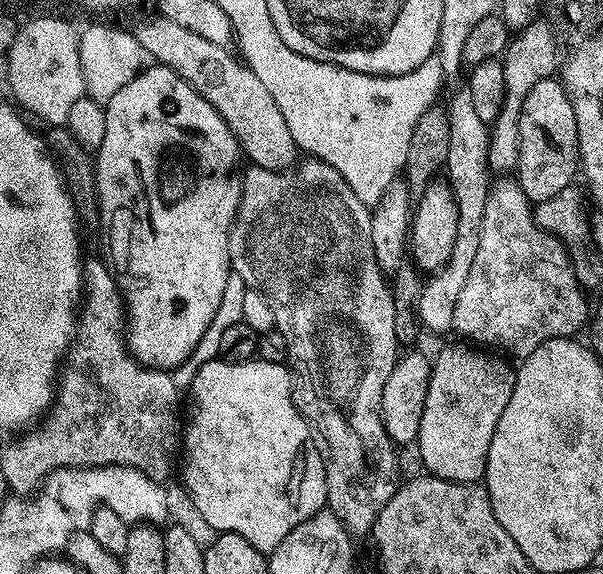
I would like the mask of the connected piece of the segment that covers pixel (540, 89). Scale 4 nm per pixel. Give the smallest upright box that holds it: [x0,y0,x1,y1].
[515,79,579,203]

